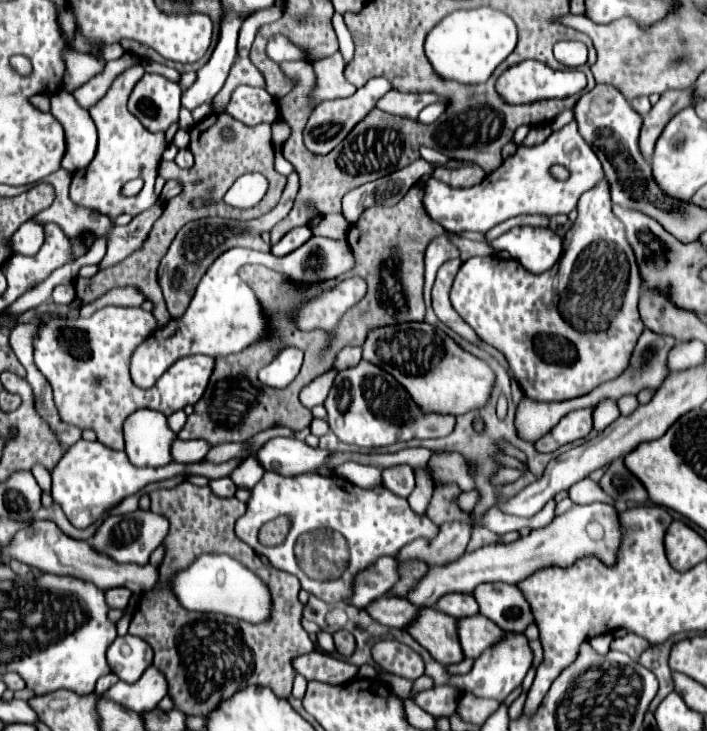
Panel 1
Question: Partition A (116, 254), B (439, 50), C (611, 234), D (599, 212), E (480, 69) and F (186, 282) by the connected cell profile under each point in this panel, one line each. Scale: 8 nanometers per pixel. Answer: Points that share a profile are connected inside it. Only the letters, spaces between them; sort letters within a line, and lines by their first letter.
A
B E
C D
F

